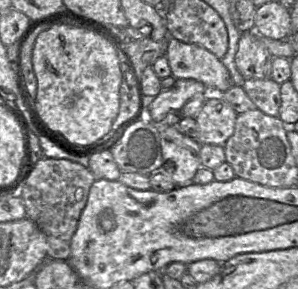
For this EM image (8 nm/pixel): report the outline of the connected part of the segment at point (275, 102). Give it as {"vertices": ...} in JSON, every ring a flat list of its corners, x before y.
{"vertices":[[247,79,242,87,257,109,269,116,278,117,281,105,280,84,272,79]]}

